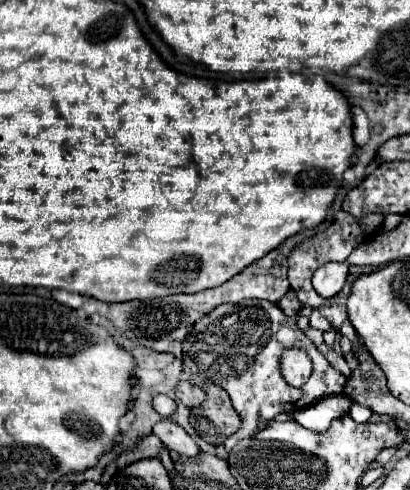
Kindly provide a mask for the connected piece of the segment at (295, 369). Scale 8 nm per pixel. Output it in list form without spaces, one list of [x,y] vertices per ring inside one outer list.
[[[287,350],[281,366],[285,380],[291,386],[303,386],[311,374],[311,362],[303,350]]]

